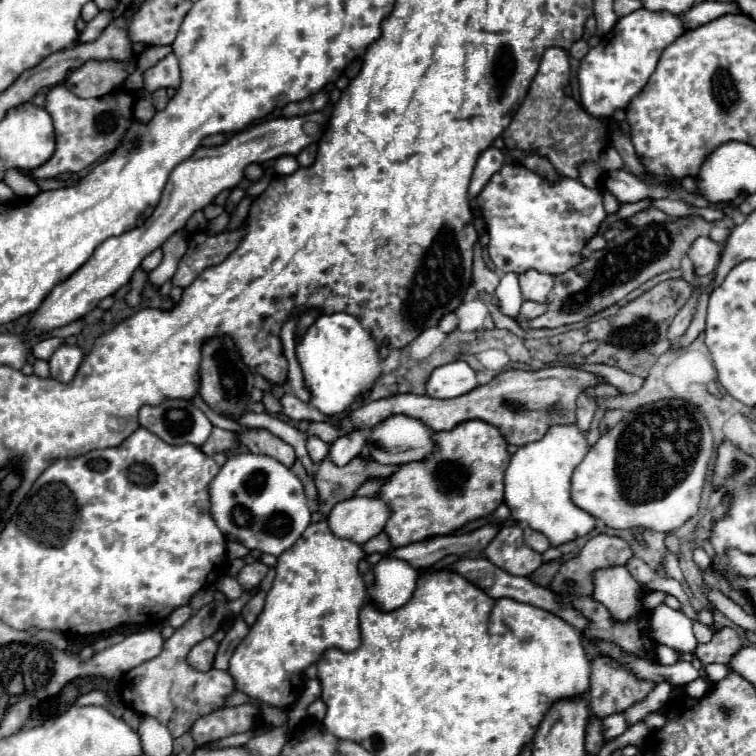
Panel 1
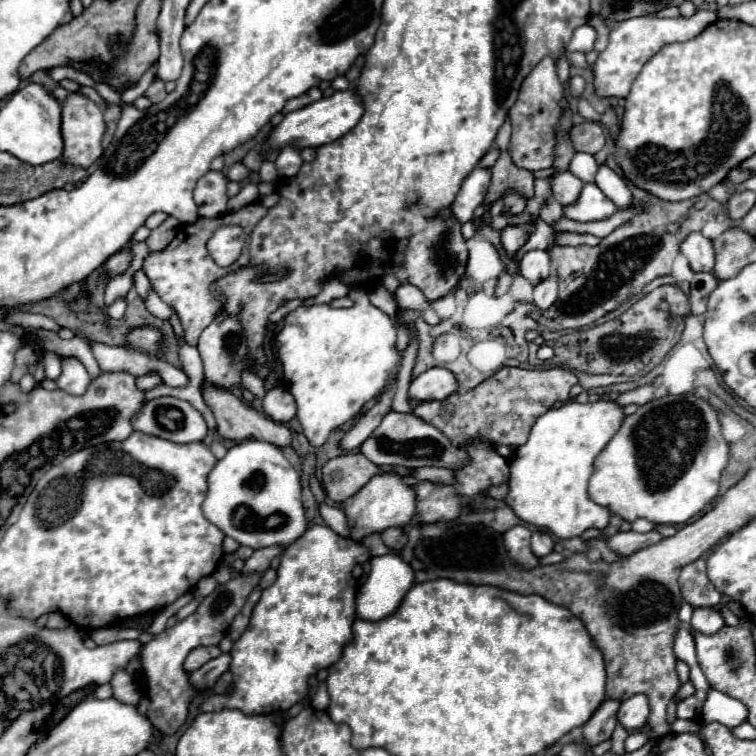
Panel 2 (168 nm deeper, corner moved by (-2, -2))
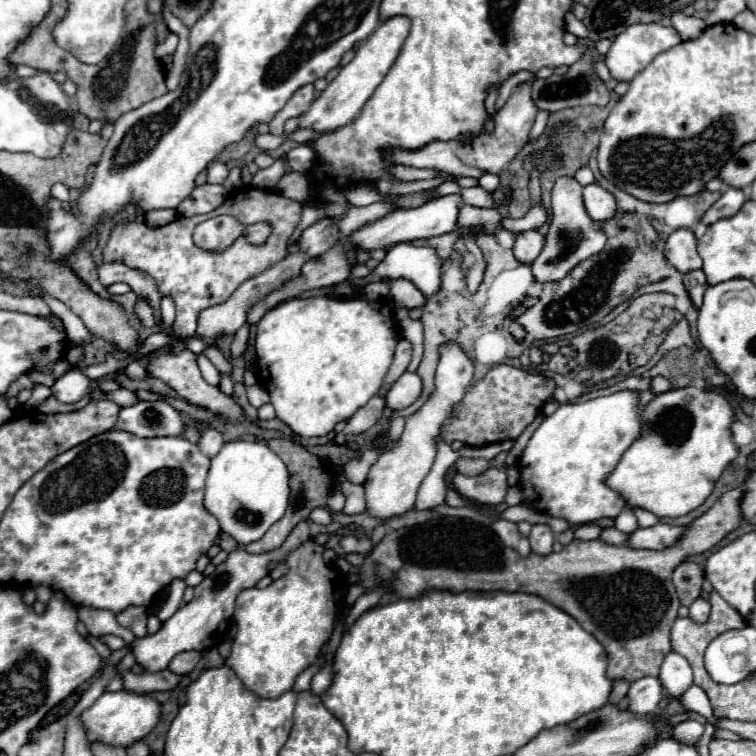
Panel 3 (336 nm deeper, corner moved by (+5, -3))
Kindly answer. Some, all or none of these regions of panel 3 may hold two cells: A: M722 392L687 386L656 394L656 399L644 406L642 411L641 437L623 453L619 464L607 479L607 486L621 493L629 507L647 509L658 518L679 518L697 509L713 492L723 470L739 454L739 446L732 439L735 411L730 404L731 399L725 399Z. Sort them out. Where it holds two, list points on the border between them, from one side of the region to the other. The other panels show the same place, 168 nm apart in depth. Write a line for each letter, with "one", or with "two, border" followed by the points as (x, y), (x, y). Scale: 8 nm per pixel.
A: one

